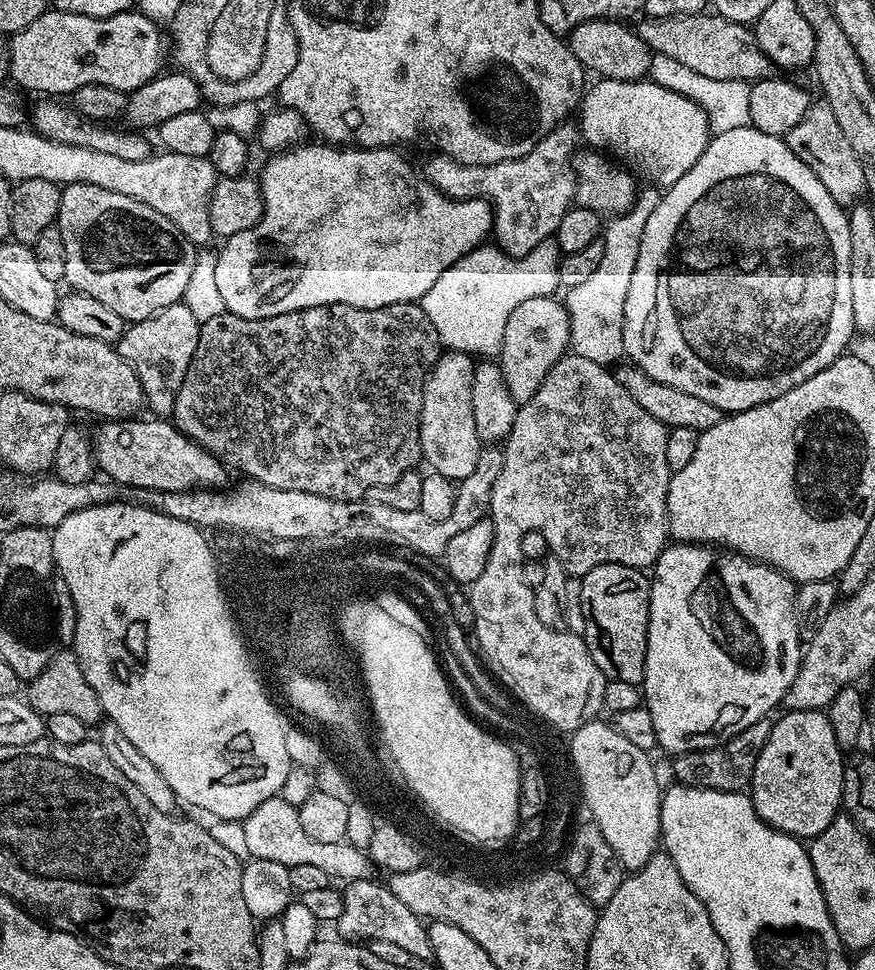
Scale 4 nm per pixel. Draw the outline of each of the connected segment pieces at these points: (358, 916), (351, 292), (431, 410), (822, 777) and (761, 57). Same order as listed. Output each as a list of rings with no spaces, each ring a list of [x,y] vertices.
[[[365,878],[347,883],[342,892],[344,897],[342,914],[336,921],[339,930],[337,933],[348,940],[366,938],[366,940],[391,942],[394,946],[410,950],[412,946],[410,936],[422,938],[427,935],[423,919],[414,914],[408,906],[403,905],[385,883],[378,884],[374,881],[375,879]]]
[[[324,142],[316,144],[301,143],[287,150],[281,150],[271,157],[272,160],[258,173],[260,192],[264,196],[264,217],[250,230],[242,230],[238,234],[227,237],[224,244],[216,252],[214,274],[217,275],[218,290],[222,293],[225,309],[233,316],[241,316],[247,320],[265,320],[278,314],[290,314],[310,306],[326,306],[327,304],[345,304],[359,308],[381,308],[391,304],[410,304],[419,302],[442,278],[442,274],[450,266],[459,264],[463,256],[481,247],[484,240],[494,228],[494,208],[483,198],[453,198],[441,192],[431,180],[412,168],[396,153],[395,147],[362,148],[359,146],[329,146]]]
[[[445,351],[436,361],[424,384],[424,401],[420,415],[420,451],[428,468],[450,478],[465,480],[478,466],[482,441],[474,422],[472,379],[476,373],[473,357],[466,352]]]
[[[815,708],[797,712],[785,711],[783,715],[780,721],[777,719],[773,723],[770,738],[762,746],[758,762],[754,766],[750,785],[752,805],[770,827],[797,838],[811,838],[822,834],[822,830],[826,830],[826,826],[830,826],[830,822],[834,822],[834,818],[841,815],[846,752],[834,736],[834,726],[827,711]]]
[[[707,11],[686,14],[685,16],[657,16],[655,18],[644,18],[638,25],[640,37],[648,43],[653,53],[668,55],[674,62],[688,67],[690,70],[704,75],[710,79],[742,80],[755,82],[765,79],[769,75],[770,61],[756,41],[755,31],[747,23],[738,20],[730,20],[725,16],[713,14],[708,16]]]

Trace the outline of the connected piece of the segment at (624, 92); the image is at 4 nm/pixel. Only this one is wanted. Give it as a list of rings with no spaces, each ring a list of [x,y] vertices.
[[[600,78],[595,82],[597,84],[593,88],[591,85],[585,91],[578,108],[583,139],[587,143],[589,140],[593,149],[607,150],[637,177],[645,176],[648,182],[656,186],[678,182],[678,178],[682,178],[682,174],[686,174],[686,170],[690,170],[690,166],[702,158],[708,148],[710,129],[708,114],[700,103],[656,84],[651,78]]]

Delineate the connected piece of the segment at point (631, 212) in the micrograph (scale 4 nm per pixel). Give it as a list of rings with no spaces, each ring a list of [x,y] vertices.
[[[648,186],[645,192],[643,189],[637,195],[628,211],[613,215],[607,221],[602,232],[604,253],[598,270],[594,270],[592,277],[582,282],[582,286],[571,289],[569,296],[572,297],[567,297],[566,300],[572,321],[570,348],[575,355],[590,358],[590,362],[598,362],[605,366],[615,365],[615,360],[625,355],[624,311],[630,294],[630,280],[634,278],[634,268],[638,262],[646,222],[650,214],[654,214],[654,206],[658,206],[660,197],[661,193],[655,187]]]

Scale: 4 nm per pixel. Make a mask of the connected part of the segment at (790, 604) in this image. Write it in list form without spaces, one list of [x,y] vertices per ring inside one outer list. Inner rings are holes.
[[[676,542],[671,546],[665,547],[660,557],[657,558],[654,565],[654,572],[656,572],[656,580],[651,581],[652,597],[650,598],[650,606],[648,607],[648,641],[646,642],[646,670],[644,671],[644,682],[642,685],[643,699],[646,701],[648,713],[655,720],[655,730],[657,743],[662,749],[672,752],[671,754],[679,754],[682,752],[700,752],[703,748],[716,748],[719,744],[730,739],[731,736],[738,735],[739,732],[744,732],[746,726],[750,726],[754,722],[765,719],[769,715],[768,711],[771,708],[780,708],[784,695],[790,690],[790,686],[796,678],[798,678],[798,670],[800,669],[800,662],[802,659],[802,640],[800,644],[800,616],[796,613],[798,609],[798,588],[791,576],[786,572],[780,571],[779,568],[773,568],[772,565],[763,563],[759,560],[749,560],[746,556],[741,556],[739,552],[731,550],[721,550],[716,546],[705,546],[702,544],[693,544],[691,542]]]

